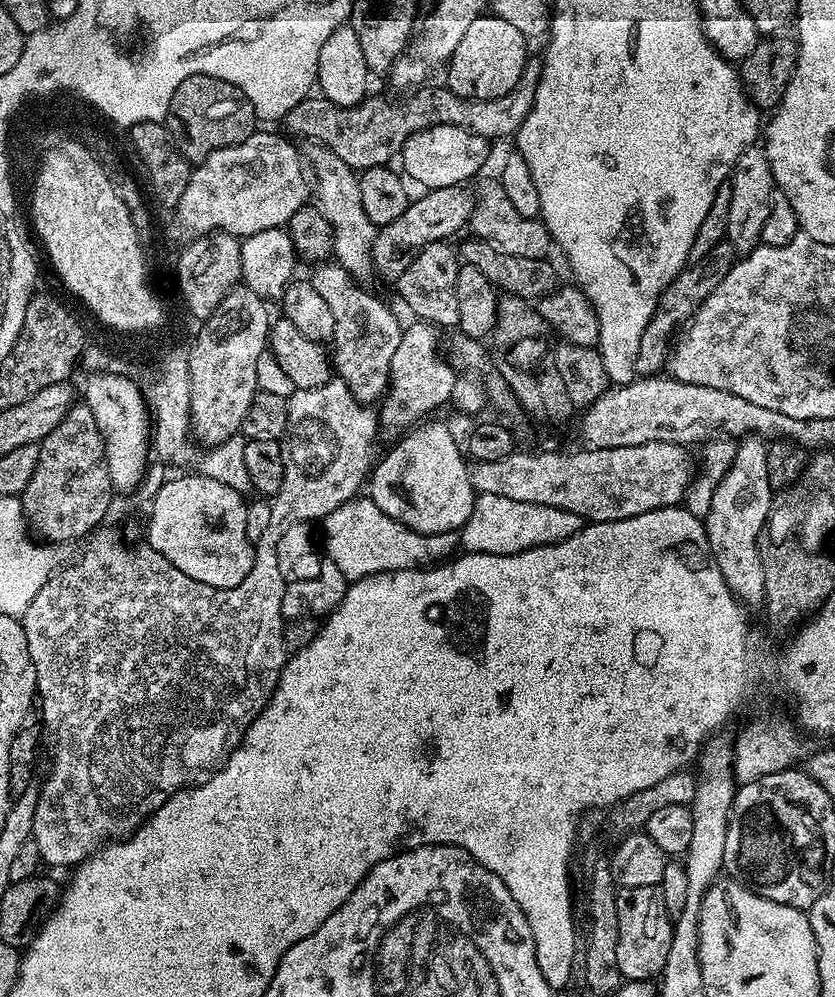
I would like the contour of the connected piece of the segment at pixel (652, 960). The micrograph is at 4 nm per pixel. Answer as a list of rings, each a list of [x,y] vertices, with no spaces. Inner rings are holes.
[[[657,886],[620,888],[618,898],[618,970],[625,981],[655,981],[666,966],[666,953],[672,941],[673,917],[662,902]]]

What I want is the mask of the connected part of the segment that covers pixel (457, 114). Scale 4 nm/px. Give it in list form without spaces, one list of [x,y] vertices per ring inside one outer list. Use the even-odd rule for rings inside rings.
[[[530,58],[522,70],[522,78],[518,78],[514,90],[510,94],[502,94],[502,98],[462,98],[454,94],[447,86],[432,88],[421,86],[409,91],[401,100],[387,100],[384,96],[369,95],[361,104],[352,108],[343,108],[331,104],[319,94],[313,94],[307,100],[298,102],[294,110],[290,110],[283,118],[282,128],[289,137],[301,136],[304,142],[323,144],[325,148],[338,154],[346,166],[363,170],[379,168],[395,161],[404,143],[416,132],[433,128],[439,124],[458,126],[462,130],[470,130],[470,134],[478,134],[483,140],[495,142],[515,137],[522,122],[530,114],[538,94],[541,61]]]

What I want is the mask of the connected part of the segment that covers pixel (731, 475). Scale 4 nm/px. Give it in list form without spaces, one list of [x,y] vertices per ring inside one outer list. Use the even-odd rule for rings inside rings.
[[[759,436],[743,437],[735,445],[732,465],[718,482],[708,515],[703,517],[704,534],[708,545],[726,578],[726,586],[745,606],[763,605],[766,574],[760,557],[760,535],[774,503],[774,489],[768,481],[766,458],[768,444]]]

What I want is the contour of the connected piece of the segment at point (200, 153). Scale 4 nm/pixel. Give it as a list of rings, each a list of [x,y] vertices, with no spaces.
[[[206,74],[186,78],[186,82],[174,90],[166,123],[168,133],[176,141],[176,147],[190,162],[205,160],[214,150],[234,146],[250,138],[258,128],[256,111],[246,94],[222,78]]]

